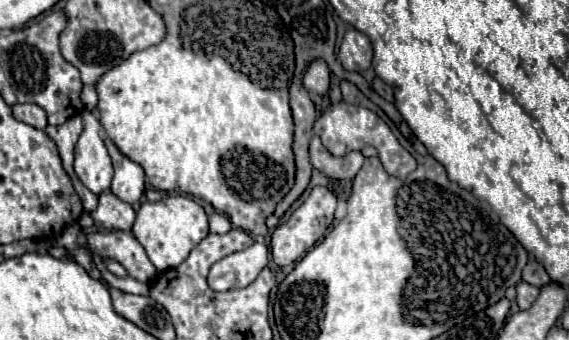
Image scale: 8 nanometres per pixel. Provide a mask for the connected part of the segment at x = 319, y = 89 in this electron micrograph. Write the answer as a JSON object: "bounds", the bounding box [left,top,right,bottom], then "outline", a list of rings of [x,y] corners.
{"bounds":[303,58,329,94],"outline":[[[323,58],[313,60],[307,66],[303,86],[315,94],[325,94],[329,90],[329,68],[327,68],[327,62]]]}

